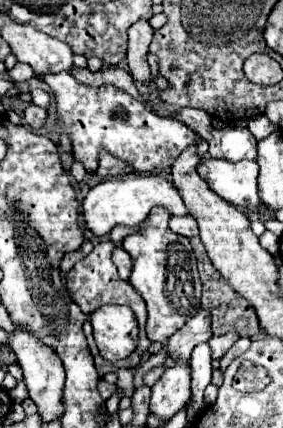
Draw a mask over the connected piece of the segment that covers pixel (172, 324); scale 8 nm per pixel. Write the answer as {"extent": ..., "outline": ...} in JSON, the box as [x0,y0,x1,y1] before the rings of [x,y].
{"extent":[122,208,202,344],"outline":[[[154,208],[146,218],[146,226],[124,236],[122,240],[122,248],[132,256],[134,262],[130,284],[146,300],[148,308],[146,334],[152,342],[162,344],[170,338],[170,334],[180,330],[180,326],[184,326],[184,322],[190,320],[200,310],[200,290],[202,290],[190,240],[174,234],[168,228],[168,220],[170,214],[164,208]]]}

